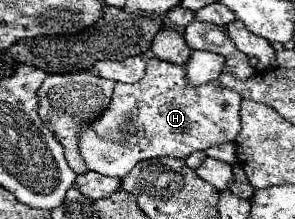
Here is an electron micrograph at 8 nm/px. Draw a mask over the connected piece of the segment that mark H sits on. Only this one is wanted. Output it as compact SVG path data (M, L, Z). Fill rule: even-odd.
M153 58L147 64L147 72L139 82L115 84L111 106L103 112L101 118L97 118L97 122L93 122L93 126L81 132L81 140L79 140L81 156L85 158L91 170L103 176L117 176L117 178L131 172L131 168L139 160L163 158L163 156L183 160L187 154L207 150L217 144L235 142L241 130L240 108L241 96L235 94L233 90L219 86L219 82L209 82L199 88L189 88L185 82L185 66L169 64L169 62Z

